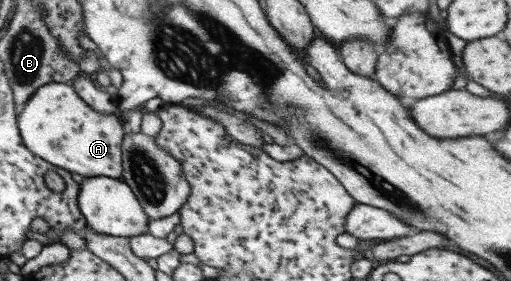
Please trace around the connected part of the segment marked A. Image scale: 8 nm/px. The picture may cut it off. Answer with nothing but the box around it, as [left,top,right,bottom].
[16,82,124,178]

